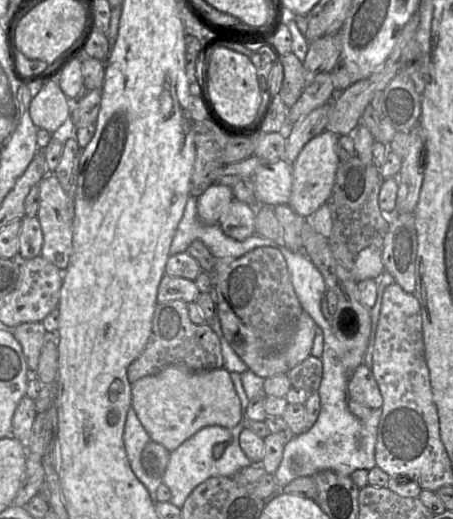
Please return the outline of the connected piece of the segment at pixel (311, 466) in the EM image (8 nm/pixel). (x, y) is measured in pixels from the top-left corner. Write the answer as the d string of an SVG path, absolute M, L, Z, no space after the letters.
M329 329L330 331L323 331L323 376L318 390L320 413L309 430L294 436L284 445L281 463L273 474L279 488L284 488L297 478L313 476L323 470L350 476L357 469L369 471L377 465L375 448L382 410L372 409L372 414L367 420L359 420L349 411L347 385L350 373L342 363L338 341L332 329Z

